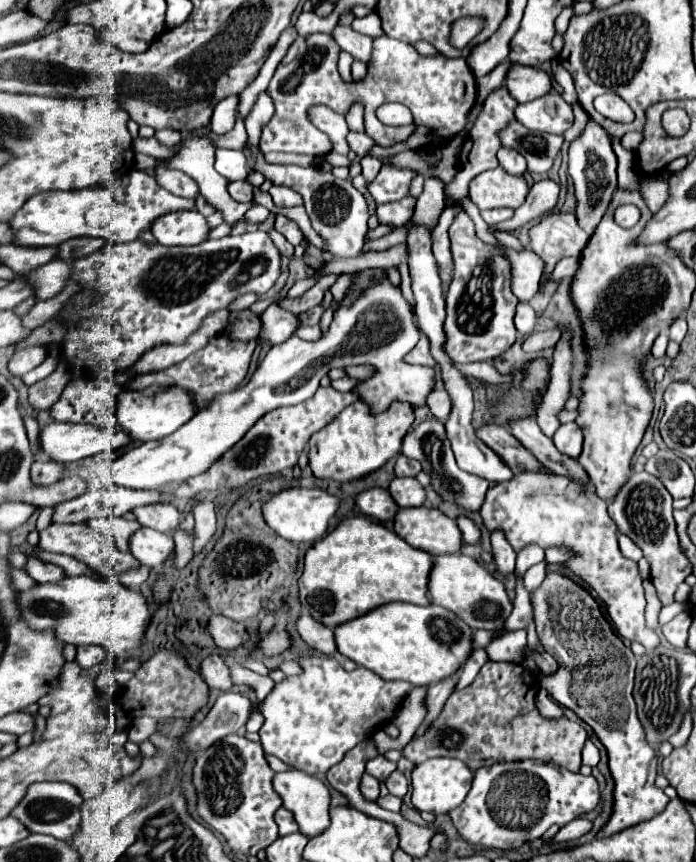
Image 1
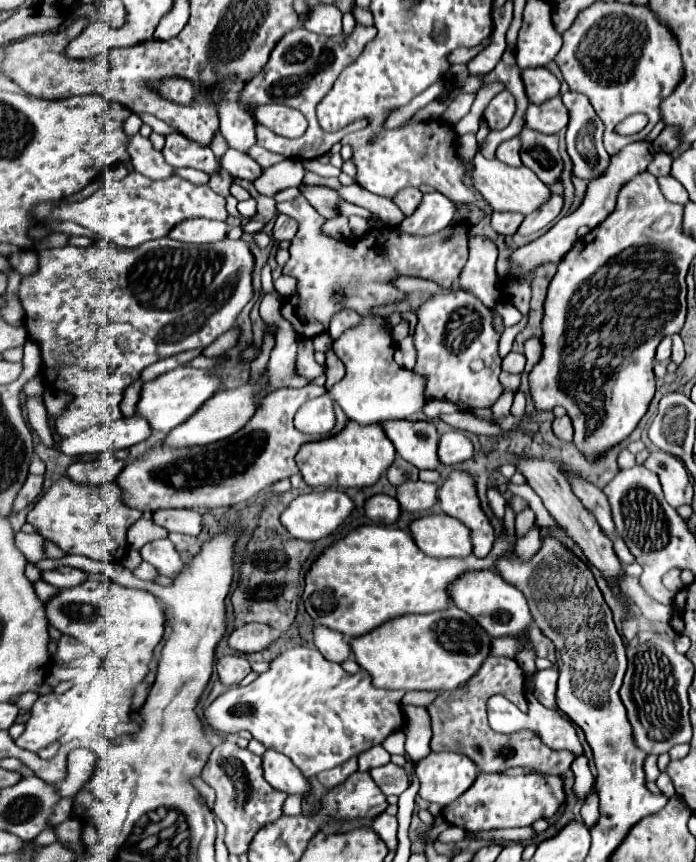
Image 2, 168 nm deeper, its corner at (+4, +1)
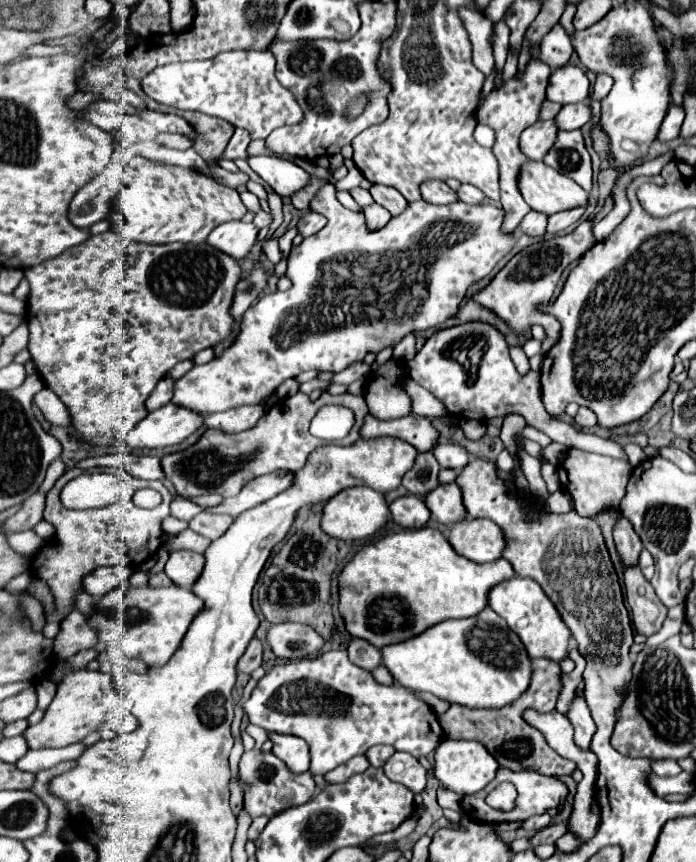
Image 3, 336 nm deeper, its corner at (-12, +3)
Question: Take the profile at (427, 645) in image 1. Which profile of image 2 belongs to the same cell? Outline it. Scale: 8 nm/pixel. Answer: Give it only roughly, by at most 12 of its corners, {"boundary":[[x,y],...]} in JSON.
{"boundary":[[456,606],[350,640],[380,688],[448,692],[490,656]]}

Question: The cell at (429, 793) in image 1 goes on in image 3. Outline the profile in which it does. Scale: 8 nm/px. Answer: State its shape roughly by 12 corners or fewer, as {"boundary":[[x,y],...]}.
{"boundary":[[442,740],[438,782],[470,796],[498,770],[480,742]]}

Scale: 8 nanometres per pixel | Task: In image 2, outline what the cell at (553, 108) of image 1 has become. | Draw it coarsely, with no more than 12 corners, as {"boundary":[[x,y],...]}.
{"boundary":[[560,98],[530,104],[526,126],[558,134],[568,124],[568,110]]}

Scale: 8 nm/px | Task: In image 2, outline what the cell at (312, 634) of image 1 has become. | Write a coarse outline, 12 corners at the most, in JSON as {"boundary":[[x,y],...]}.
{"boundary":[[314,628],[314,644],[330,662],[352,656],[350,642],[340,632]]}

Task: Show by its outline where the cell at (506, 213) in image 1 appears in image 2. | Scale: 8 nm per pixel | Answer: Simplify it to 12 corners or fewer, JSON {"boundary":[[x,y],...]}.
{"boundary":[[492,212],[492,228],[504,236],[516,234],[524,214]]}

